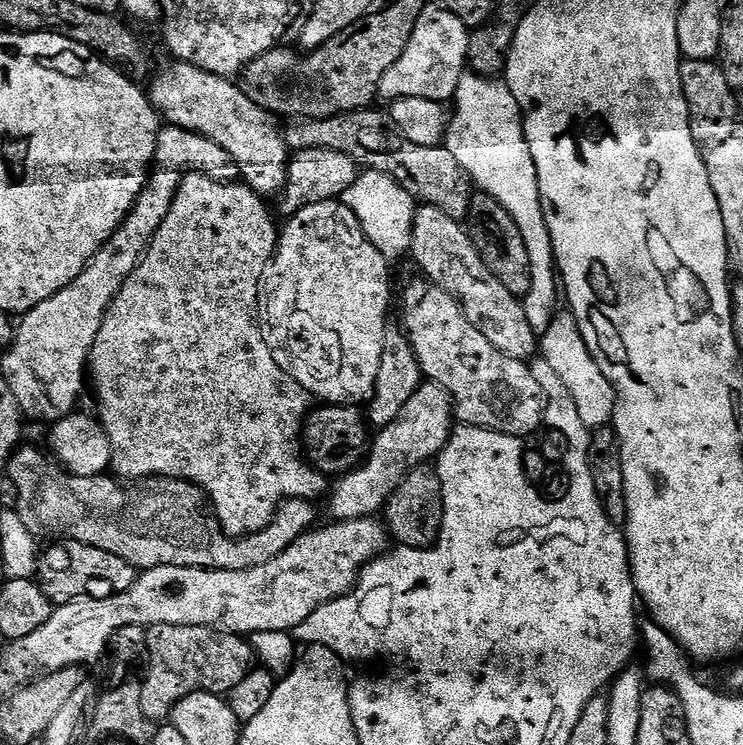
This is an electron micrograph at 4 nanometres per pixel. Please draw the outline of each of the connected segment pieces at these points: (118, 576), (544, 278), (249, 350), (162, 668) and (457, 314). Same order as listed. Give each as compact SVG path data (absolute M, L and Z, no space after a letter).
M73 540L53 544L56 544L53 548L48 548L45 552L43 549L39 553L36 565L40 589L48 595L53 605L59 606L83 596L107 596L125 592L138 575L138 569L126 562L126 558L106 554L106 550L98 550L94 546L86 546Z
M466 74L458 82L456 87L456 95L454 97L454 105L456 104L456 109L451 109L450 119L447 121L446 127L446 146L450 150L450 154L454 154L454 158L458 161L458 166L462 166L462 170L467 174L469 181L473 185L476 184L481 193L488 196L492 196L498 201L509 212L510 217L514 218L514 222L522 234L524 240L524 246L526 246L526 251L528 251L528 258L530 260L530 270L531 270L531 290L529 290L527 296L524 298L524 313L526 314L527 321L530 322L530 328L534 330L536 335L544 335L546 330L548 330L549 324L552 322L558 306L556 306L556 292L558 296L558 273L556 271L555 256L553 254L553 244L552 239L549 236L549 228L546 226L546 218L544 217L544 201L540 198L540 187L538 186L538 174L536 173L536 167L534 166L534 158L530 158L530 146L526 142L526 134L524 133L524 122L520 115L520 107L518 102L514 98L514 94L507 86L507 83L500 78L489 78L487 76L478 76L475 74Z
M189 172L189 173L187 173L187 175L185 175L185 176L184 176L184 177L183 177L183 179L181 179L181 181L180 181L180 185L179 185L179 186L178 186L178 190L177 190L177 191L176 191L176 196L175 196L175 197L173 197L173 199L172 199L172 205L171 205L171 206L170 206L170 208L169 208L169 210L168 210L168 213L167 213L167 214L166 214L166 218L165 218L165 219L164 219L164 221L163 221L163 222L162 222L162 226L158 226L158 230L157 230L157 231L156 231L156 233L155 233L155 234L154 234L154 238L153 238L153 239L152 239L152 240L151 240L151 241L150 241L150 242L149 242L149 243L148 243L148 250L147 250L147 252L145 252L145 253L144 253L144 255L143 255L143 256L141 256L141 258L140 258L140 264L139 264L139 266L137 266L137 267L136 267L136 269L134 269L134 271L133 271L133 272L132 272L132 273L130 273L130 275L128 275L128 277L127 277L127 278L126 278L126 282L125 282L125 283L124 283L124 285L123 285L123 286L122 286L122 290L118 290L118 294L117 294L117 295L116 295L116 296L115 296L115 297L114 297L114 299L112 299L112 301L111 301L111 302L110 302L110 306L109 306L109 307L108 307L108 309L107 309L107 310L106 310L106 314L105 314L105 315L104 315L104 321L103 321L103 322L102 322L102 330L98 330L98 338L97 338L97 339L96 339L96 341L95 341L95 342L94 342L94 346L93 346L93 347L92 347L92 352L91 352L91 353L90 353L90 355L88 355L88 363L87 363L87 365L86 365L86 368L87 368L87 371L88 371L88 372L89 372L89 373L90 373L90 384L91 384L91 387L92 387L92 384L93 384L93 386L94 386L94 387L96 387L96 404L97 404L97 406L98 406L98 407L100 407L100 416L99 416L99 415L98 415L98 422L99 422L99 424L101 424L101 426L102 426L102 427L103 427L103 428L104 428L104 433L105 433L105 434L106 434L106 438L107 438L107 439L108 439L108 441L109 441L109 442L110 442L110 450L111 450L111 451L112 451L112 461L111 461L111 463L110 463L110 468L111 468L111 471L112 471L112 472L113 472L113 473L115 473L115 475L116 475L116 476L117 476L117 477L119 477L119 479L120 479L120 480L121 480L121 481L124 481L124 482L135 482L135 481L137 481L137 480L146 480L146 479L148 479L148 477L150 477L150 476L165 476L165 477L166 477L166 478L174 478L174 479L175 479L175 480L188 480L188 481L190 481L190 483L191 483L191 484L197 484L197 486L198 486L198 487L200 487L200 488L201 488L201 490L203 490L203 491L204 491L204 495L205 495L205 497L206 497L206 500L207 500L207 503L208 503L208 504L209 504L209 505L210 505L210 508L211 508L211 511L212 511L212 512L213 512L213 513L214 513L214 515L215 515L215 517L216 517L216 520L217 520L217 522L218 522L218 523L219 523L219 524L220 524L220 525L221 525L221 526L222 526L222 530L223 530L223 531L224 531L224 533L225 533L225 534L226 534L226 535L228 535L228 536L234 536L234 537L237 537L237 538L239 538L239 537L241 537L241 536L253 536L253 534L254 534L254 533L255 533L255 532L264 532L264 531L265 531L265 529L267 529L267 527L268 527L268 525L269 525L269 524L271 524L271 522L272 522L272 519L273 519L273 518L274 518L274 514L275 514L275 513L276 513L276 511L278 511L278 509L280 509L280 506L281 506L281 504L283 504L283 503L284 503L284 501L286 501L286 500L311 500L311 501L313 501L313 502L316 502L316 501L319 501L319 499L318 499L318 498L319 498L319 496L320 496L320 495L322 495L322 496L321 496L321 497L323 497L323 496L324 496L324 495L325 495L325 492L326 492L326 484L325 484L325 488L324 488L324 483L326 483L326 477L325 477L325 475L324 475L324 473L322 473L322 472L317 472L317 471L316 471L316 469L315 469L315 468L313 468L313 467L312 467L312 465L311 465L311 464L309 464L309 463L307 463L307 462L306 462L306 460L305 460L305 457L304 457L304 456L303 456L303 455L302 455L302 429L303 429L303 427L304 427L304 422L305 422L305 420L307 420L307 419L308 419L308 414L309 414L309 411L310 411L310 403L309 403L309 404L308 404L308 400L309 400L309 401L310 401L310 394L309 394L309 393L308 393L308 392L307 392L307 391L306 391L306 390L305 390L305 389L304 389L304 387L303 387L303 386L301 386L301 384L299 384L299 383L298 383L298 382L297 382L297 381L296 381L296 380L295 380L295 378L294 378L294 377L292 377L292 376L291 376L291 375L290 375L290 374L289 374L289 372L287 372L287 370L286 370L286 369L284 369L284 368L283 368L283 366L282 366L282 365L281 365L281 364L280 364L280 362L279 362L279 359L277 359L277 357L276 357L276 356L275 356L275 355L274 355L274 356L273 356L273 357L272 357L272 348L271 348L271 346L270 346L270 345L268 345L268 344L267 344L267 342L266 342L266 341L264 341L264 332L265 332L265 329L264 329L264 328L263 328L263 327L262 327L262 324L261 324L261 328L262 328L262 329L260 329L260 324L259 324L259 322L258 322L258 321L256 321L256 311L258 311L258 310L259 310L259 308L260 308L260 311L261 311L261 308L262 308L262 281L263 281L263 279L264 279L264 277L265 277L265 275L266 275L266 273L267 273L267 271L268 271L268 266L269 266L269 264L271 264L271 263L272 263L272 258L273 258L273 256L275 256L275 254L276 254L276 241L277 241L277 239L278 239L278 224L275 224L275 222L274 222L274 221L272 221L272 216L271 216L271 214L270 214L270 213L268 213L268 208L267 208L267 206L266 206L266 205L264 205L264 204L267 204L267 203L266 203L266 200L265 200L265 197L263 197L263 196L259 196L259 194L257 194L257 192L256 192L256 191L254 191L254 190L253 190L253 189L252 189L252 188L250 188L250 187L248 187L248 185L247 185L247 184L245 184L245 183L243 183L243 182L221 182L221 181L218 181L218 180L211 180L211 178L210 178L210 177L209 177L209 176L204 176L204 175L202 175L202 174L201 174L201 172Z
M153 624L146 632L147 660L148 677L144 680L144 688L139 689L142 714L149 722L164 722L169 719L172 707L192 692L227 694L231 688L238 686L238 682L242 682L242 678L246 678L246 674L253 667L254 653L251 643L239 634L229 634L223 630L211 628L191 628L190 626L175 628L165 624Z
M419 279L404 288L402 328L412 343L421 373L448 392L455 419L470 428L500 432L505 438L539 433L540 423L546 420L546 401L544 388L538 386L531 367L495 348L490 338L464 316L460 303L449 292L430 286L427 279Z

